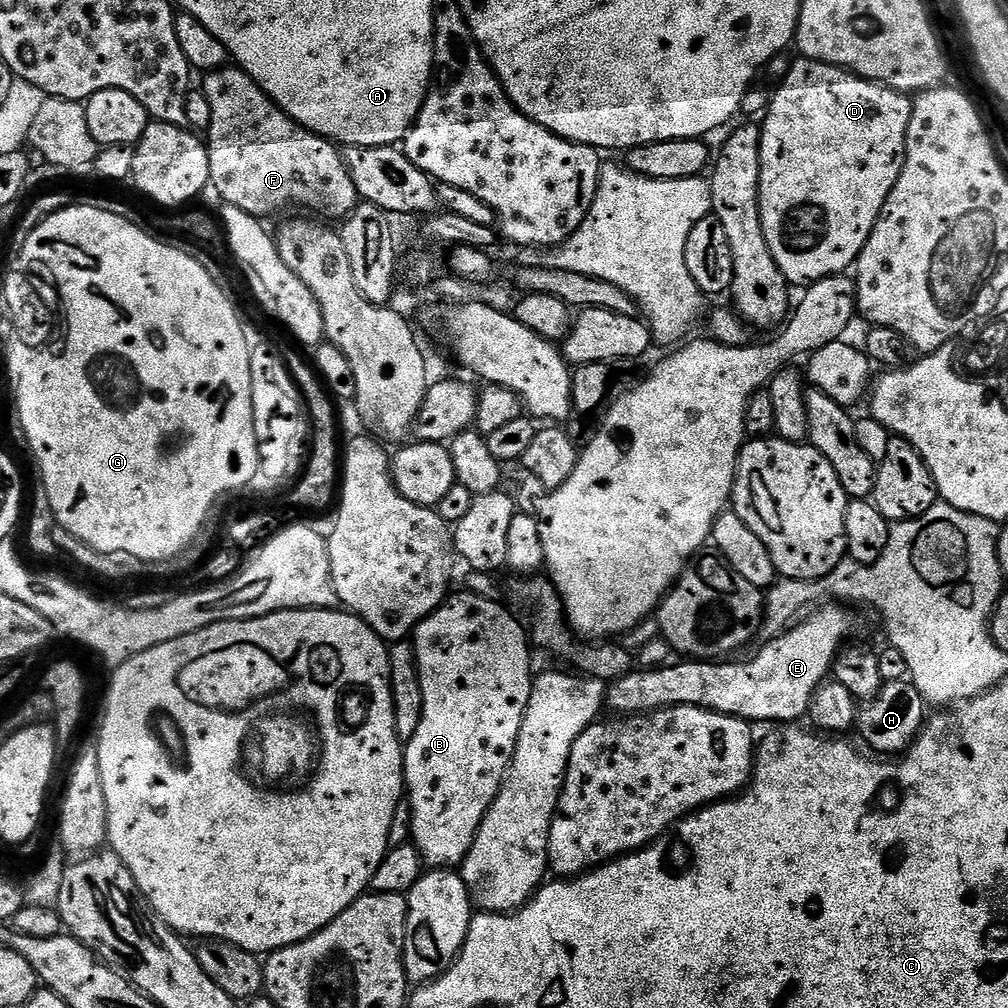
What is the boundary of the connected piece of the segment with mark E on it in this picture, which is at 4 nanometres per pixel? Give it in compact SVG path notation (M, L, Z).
M829 605L812 610L817 612L809 611L795 626L769 639L768 645L752 661L724 664L728 662L689 659L680 662L684 664L669 663L651 670L640 670L644 672L633 670L622 679L611 681L606 692L607 707L612 707L616 714L643 714L660 708L676 708L680 704L694 704L697 708L709 708L712 712L737 716L749 722L799 721L796 719L807 713L816 688L831 673L837 652L845 647L848 628L856 624L855 618L848 616L847 607Z

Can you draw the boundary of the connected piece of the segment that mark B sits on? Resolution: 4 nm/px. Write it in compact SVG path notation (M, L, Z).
M460 592L455 596L455 594L449 595L445 599L444 603L440 605L439 608L433 610L433 612L428 615L424 621L416 627L414 633L414 647L416 649L416 665L418 666L418 674L420 675L420 681L422 682L422 723L418 726L418 731L414 733L414 738L410 738L404 744L404 787L406 789L406 803L408 809L412 812L412 835L410 837L411 843L415 844L416 851L420 853L420 859L429 869L432 870L452 870L457 866L463 865L464 859L468 856L468 851L474 846L474 838L476 837L476 832L482 826L482 822L486 818L486 814L490 810L490 806L494 802L494 798L500 793L500 788L504 784L504 777L508 774L508 768L512 765L512 759L514 758L514 750L518 746L518 734L522 730L522 718L526 714L526 706L530 702L530 694L532 693L532 682L534 679L534 671L532 672L532 656L528 653L528 648L530 649L530 636L524 628L507 612L506 609L501 605L501 601L497 600L487 600L484 595L477 594L475 592Z

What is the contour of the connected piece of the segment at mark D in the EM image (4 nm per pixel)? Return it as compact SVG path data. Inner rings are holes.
M796 58L796 61L793 62L792 69L784 76L784 85L773 94L772 101L768 104L768 113L765 114L764 120L762 119L760 124L760 217L762 218L762 234L766 234L766 246L770 246L770 254L774 254L774 262L778 266L778 270L782 270L782 274L789 285L807 286L827 276L838 276L847 273L855 265L856 259L860 257L860 251L866 246L866 242L882 214L882 206L886 206L886 198L890 198L890 190L894 190L894 182L898 182L898 178L904 169L906 134L910 126L911 113L912 100L905 93L895 92L893 88L886 84L878 84L874 80L865 80L863 76L858 76L856 73L848 71L847 68L840 68L837 64L823 64L820 60L805 60L803 58Z

